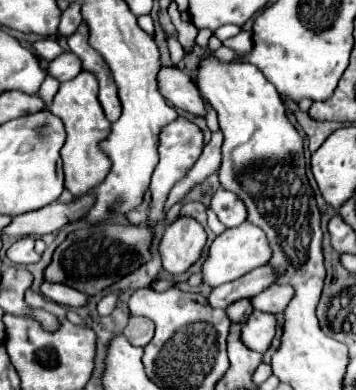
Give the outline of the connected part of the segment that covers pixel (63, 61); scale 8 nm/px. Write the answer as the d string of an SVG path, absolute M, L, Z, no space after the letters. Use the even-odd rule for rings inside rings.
M64 52L60 54L56 60L50 62L50 74L54 78L58 78L58 82L66 82L66 80L72 80L76 78L78 74L82 72L82 62L80 58L76 58L76 54L72 52Z

